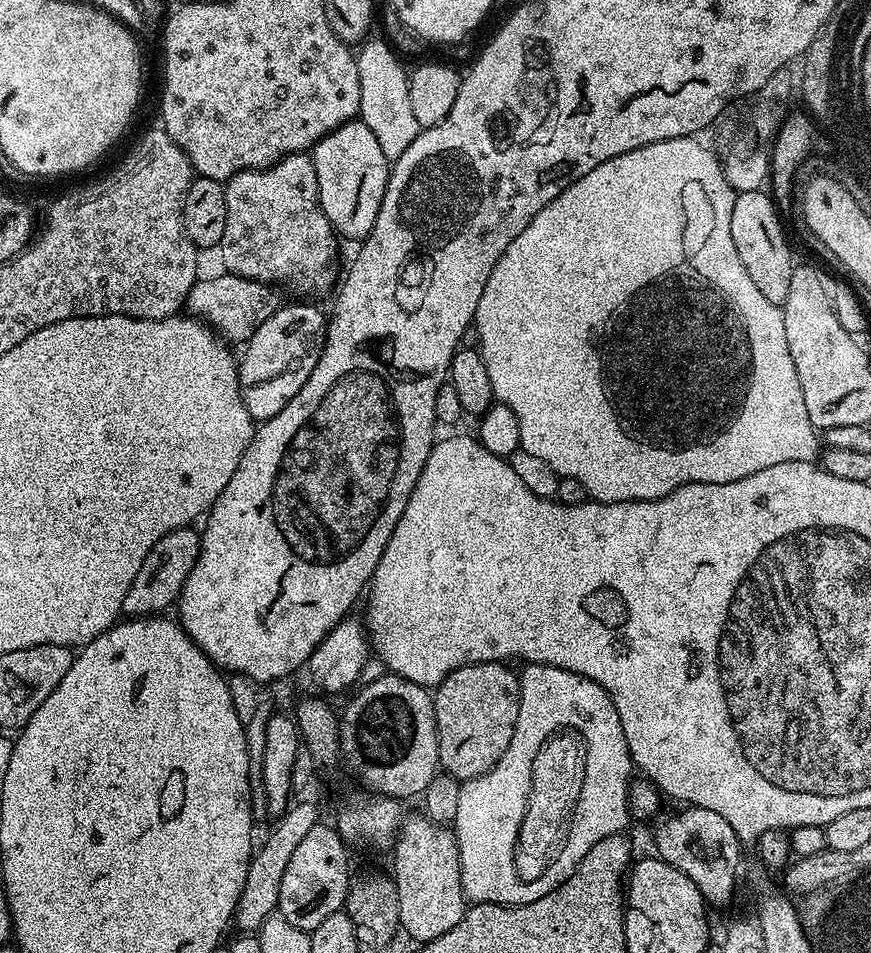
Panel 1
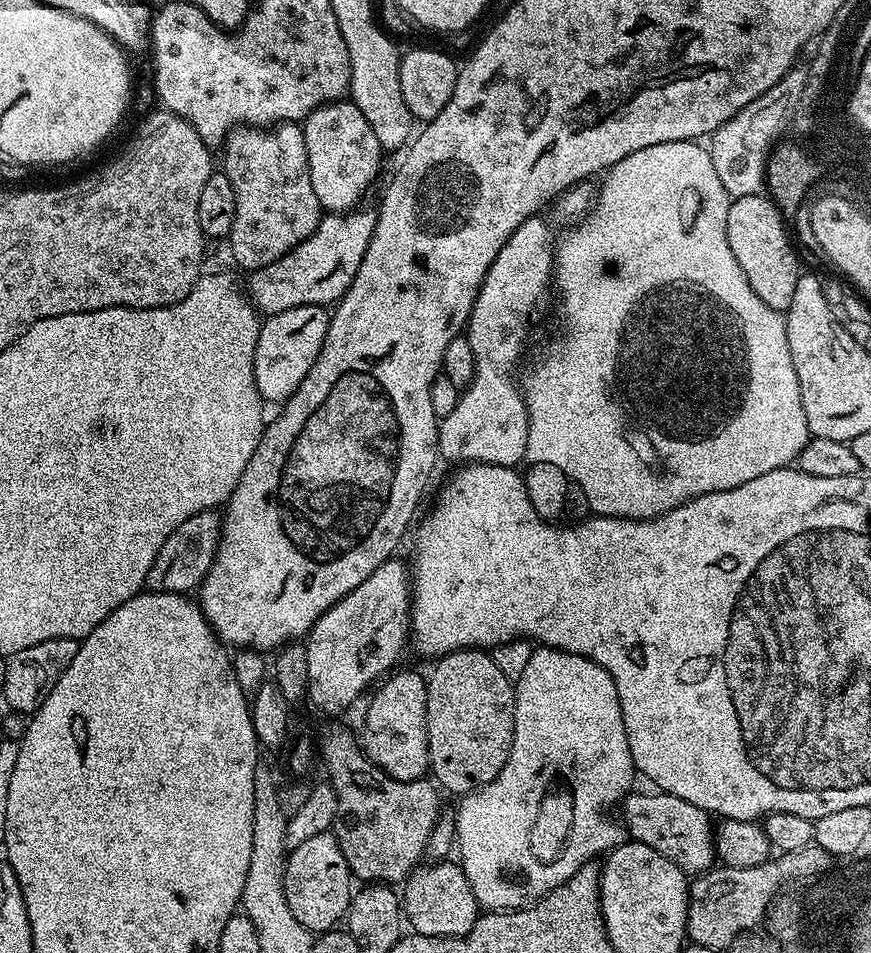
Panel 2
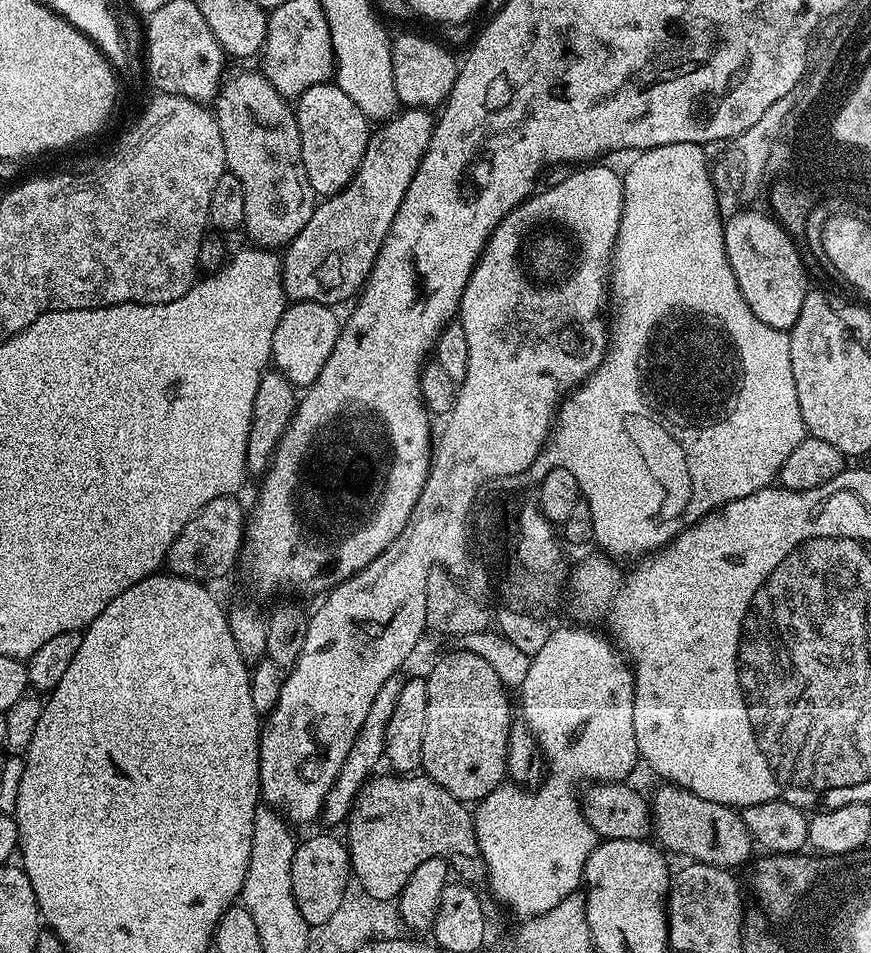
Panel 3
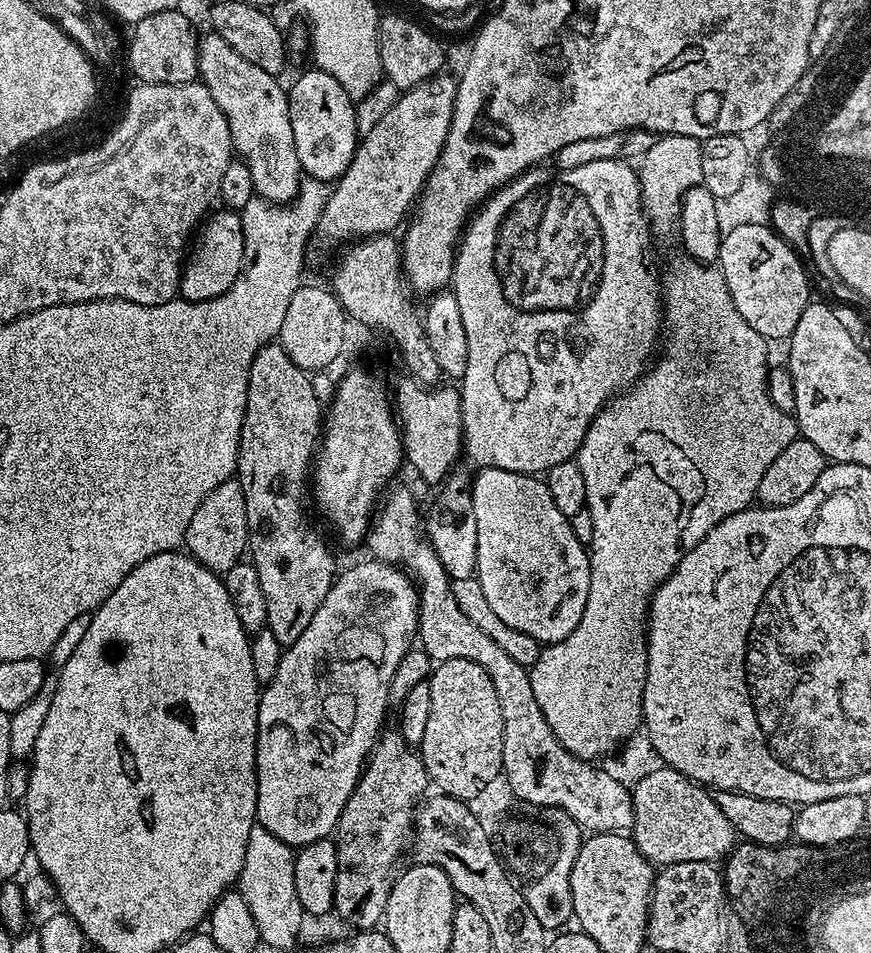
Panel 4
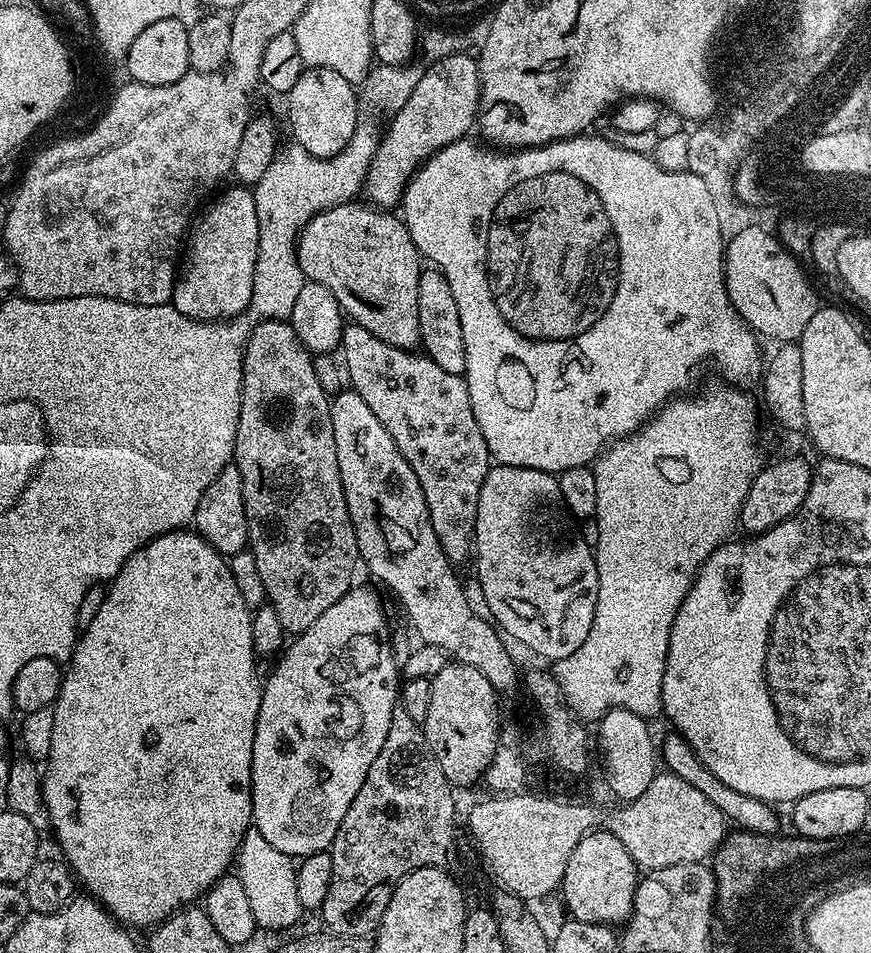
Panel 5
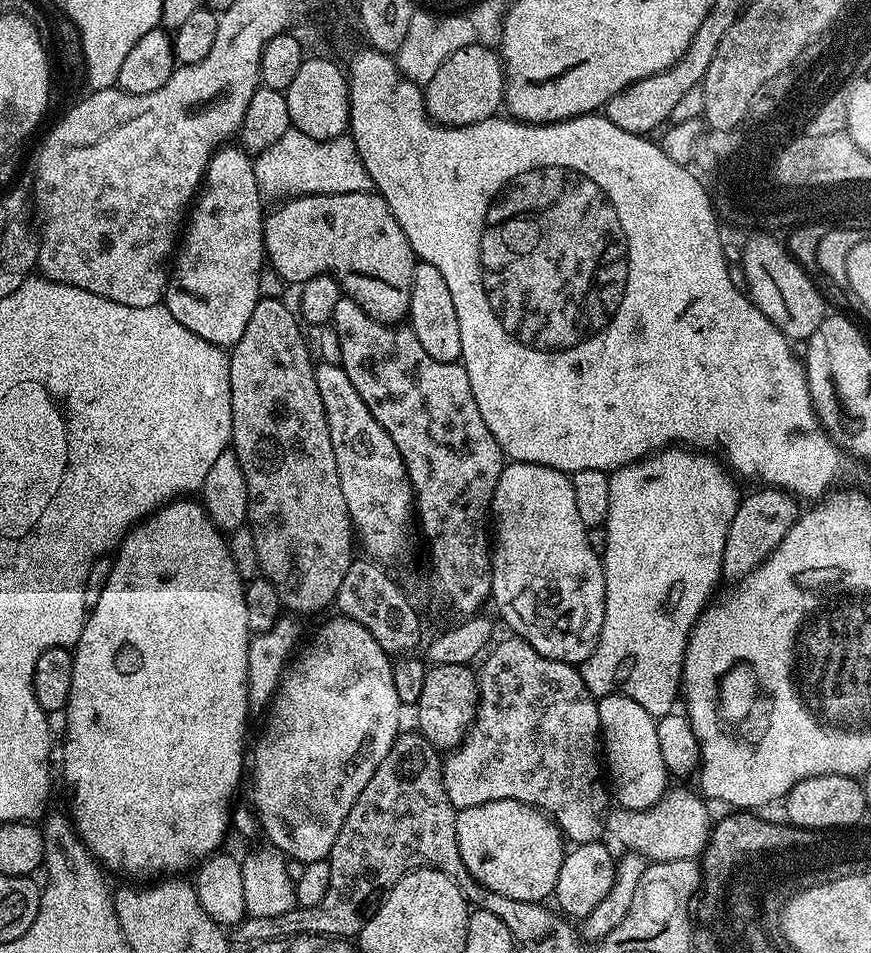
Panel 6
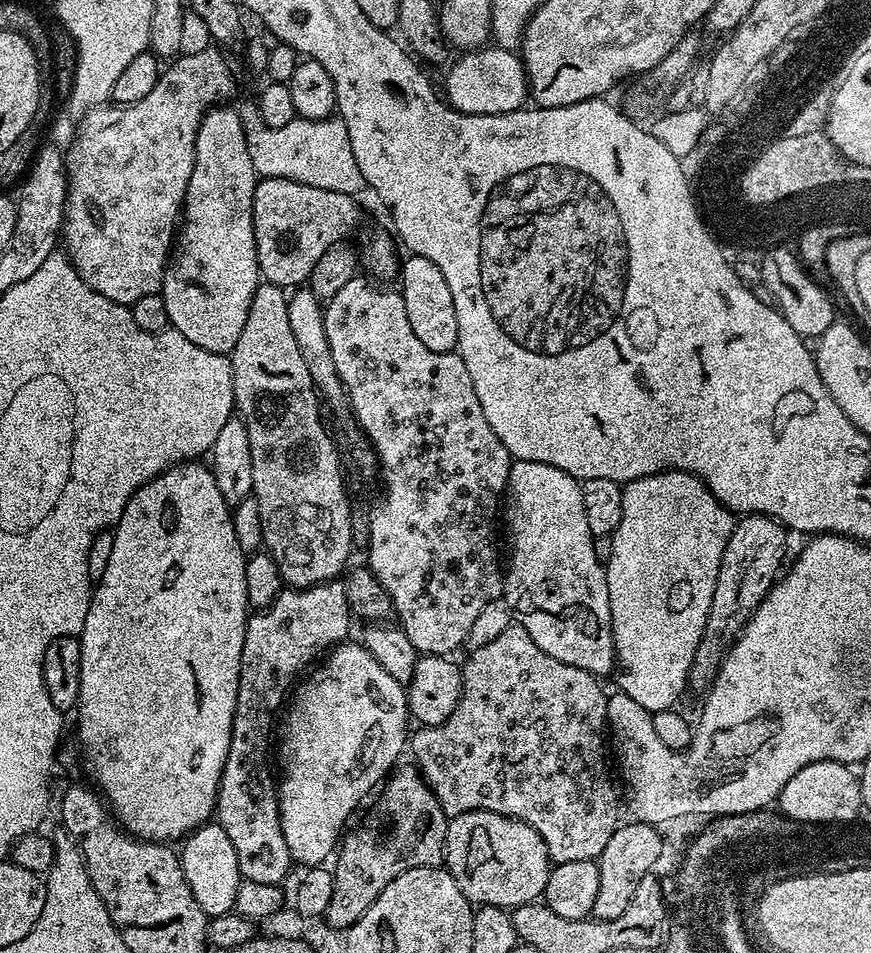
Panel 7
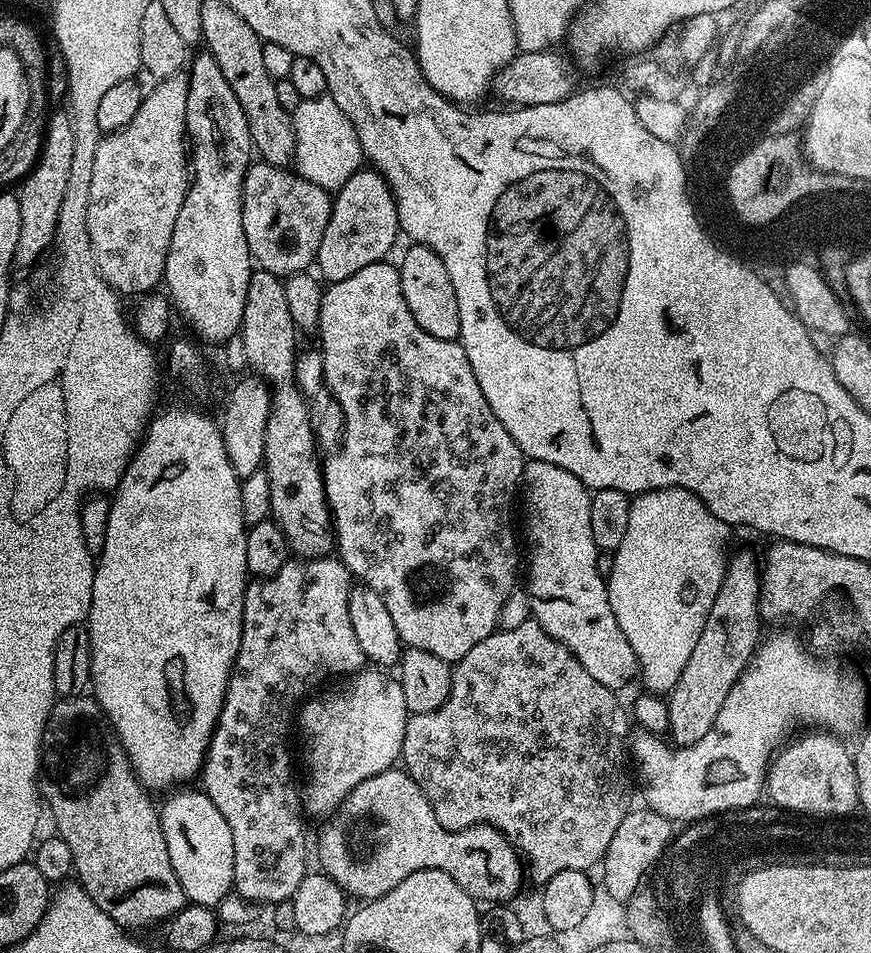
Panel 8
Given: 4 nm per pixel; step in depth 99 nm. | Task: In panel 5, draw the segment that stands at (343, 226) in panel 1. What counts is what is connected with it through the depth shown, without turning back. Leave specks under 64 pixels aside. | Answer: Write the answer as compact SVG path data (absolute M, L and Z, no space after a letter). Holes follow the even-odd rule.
M305 68L294 90L286 94L288 120L292 123L291 139L318 158L330 158L341 152L356 133L358 92L342 74L325 68Z

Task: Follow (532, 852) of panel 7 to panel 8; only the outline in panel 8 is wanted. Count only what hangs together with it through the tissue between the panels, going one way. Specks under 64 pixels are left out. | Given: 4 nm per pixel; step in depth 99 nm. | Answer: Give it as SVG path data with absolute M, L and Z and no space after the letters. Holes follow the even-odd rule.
M400 766L374 774L374 778L366 778L366 782L354 786L339 808L327 817L325 824L328 825L320 832L320 845L314 848L315 855L316 852L320 855L319 867L330 879L338 882L345 894L352 898L357 896L360 902L382 898L382 894L394 890L402 878L410 878L410 874L423 868L450 874L450 878L454 878L454 882L458 882L458 886L462 886L462 890L466 890L473 900L489 900L487 903L492 906L511 901L508 899L520 888L522 857L512 843L489 824L476 824L461 832L446 830L438 818L434 818L434 810L430 802L426 802L426 794L422 794L422 790Z

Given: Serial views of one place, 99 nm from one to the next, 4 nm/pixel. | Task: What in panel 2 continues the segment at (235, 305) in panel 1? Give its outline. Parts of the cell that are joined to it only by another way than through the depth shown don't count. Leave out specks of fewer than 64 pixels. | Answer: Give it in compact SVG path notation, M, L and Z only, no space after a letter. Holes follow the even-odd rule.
M353 210L339 214L324 214L312 235L307 236L298 246L294 246L282 258L266 266L249 271L246 280L246 295L252 307L265 317L282 314L282 310L294 310L294 306L332 306L346 294L370 238L374 234L376 212Z

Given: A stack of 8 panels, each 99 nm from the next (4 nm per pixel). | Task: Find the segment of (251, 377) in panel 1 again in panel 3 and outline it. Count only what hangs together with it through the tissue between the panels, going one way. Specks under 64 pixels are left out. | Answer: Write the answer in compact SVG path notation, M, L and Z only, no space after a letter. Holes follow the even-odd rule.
M297 300L285 307L278 330L274 330L271 363L275 371L284 375L297 389L307 389L318 374L322 374L326 358L330 358L330 350L334 350L334 342L338 342L342 320L336 317L336 312L335 307L305 300Z

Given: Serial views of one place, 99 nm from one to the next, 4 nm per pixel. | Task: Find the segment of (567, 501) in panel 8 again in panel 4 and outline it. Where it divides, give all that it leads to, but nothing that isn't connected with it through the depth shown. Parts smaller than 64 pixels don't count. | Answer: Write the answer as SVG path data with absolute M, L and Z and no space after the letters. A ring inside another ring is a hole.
M482 468L471 481L472 517L478 530L475 583L480 583L484 604L505 624L532 640L547 646L562 642L582 622L589 611L586 594L590 594L590 552L572 529L573 521L550 498L547 483L539 475L514 470Z

